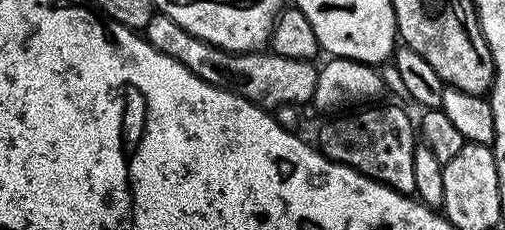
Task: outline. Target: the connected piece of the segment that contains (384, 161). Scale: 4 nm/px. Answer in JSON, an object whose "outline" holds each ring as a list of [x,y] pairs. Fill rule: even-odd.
{"outline":[[[380,103],[345,112],[348,113],[345,117],[336,117],[333,121],[326,122],[320,129],[318,148],[332,161],[354,167],[354,171],[394,191],[415,194],[414,151],[418,144],[418,133],[413,118],[411,121],[407,111],[396,105],[378,104]]]}

